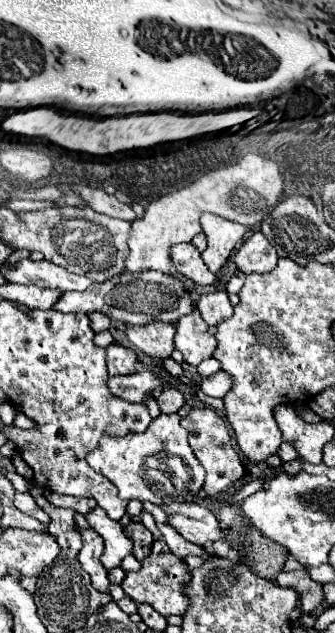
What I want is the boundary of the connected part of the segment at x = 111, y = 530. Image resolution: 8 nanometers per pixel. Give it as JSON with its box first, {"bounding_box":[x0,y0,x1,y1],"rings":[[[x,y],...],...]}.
{"bounding_box":[86,507,132,569],"rings":[[[94,507],[86,515],[86,521],[104,539],[104,553],[100,561],[106,565],[106,569],[118,567],[120,561],[132,553],[132,541],[124,535],[120,523],[112,521],[102,507]]]}

